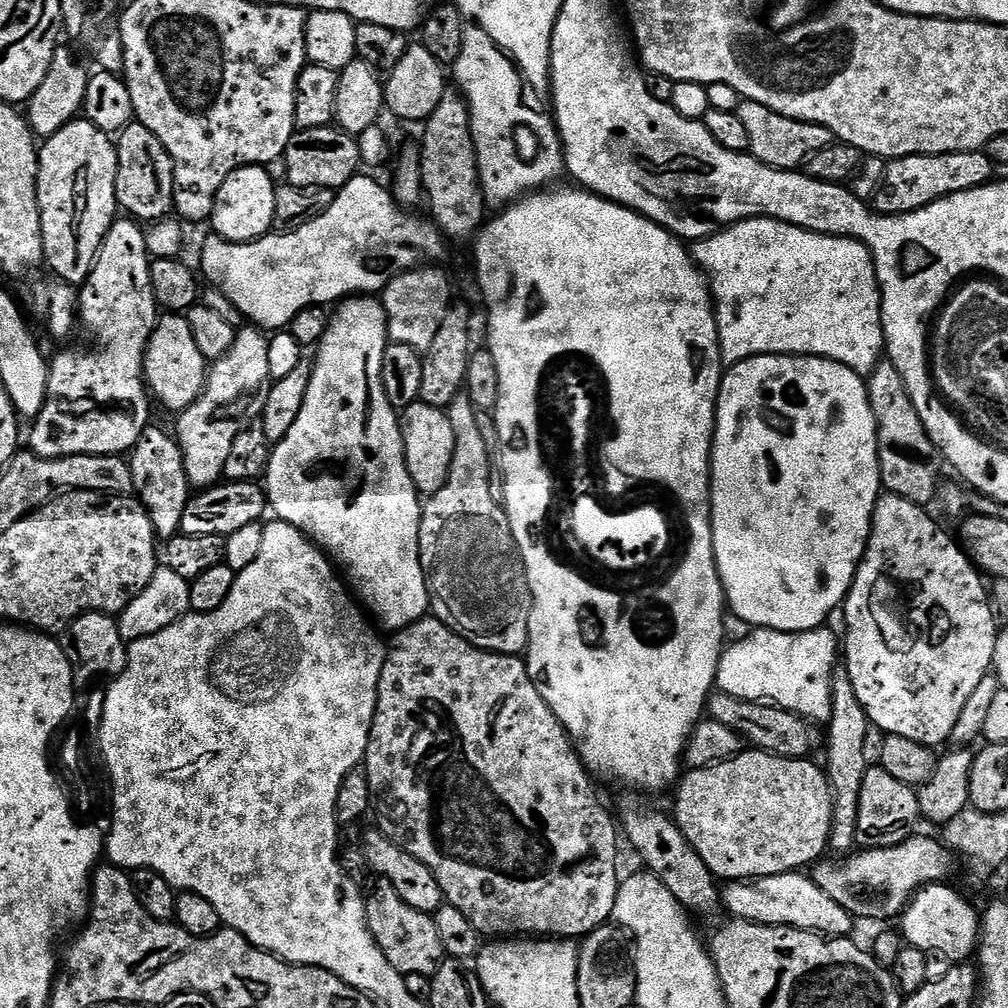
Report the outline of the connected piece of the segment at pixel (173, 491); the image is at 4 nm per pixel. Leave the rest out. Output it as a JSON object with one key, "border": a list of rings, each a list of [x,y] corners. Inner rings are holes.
{"border":[[[149,426],[130,453],[132,487],[140,503],[150,514],[150,522],[160,538],[175,536],[180,532],[182,514],[190,499],[190,485],[180,441],[171,431],[168,432]]]}

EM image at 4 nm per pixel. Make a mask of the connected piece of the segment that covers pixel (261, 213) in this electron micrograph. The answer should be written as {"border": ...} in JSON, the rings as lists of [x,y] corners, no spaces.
{"border":[[[248,164],[244,168],[234,170],[234,174],[230,174],[226,182],[222,182],[216,195],[214,210],[210,217],[211,231],[221,236],[223,240],[239,244],[269,235],[273,231],[272,219],[277,187],[277,181],[270,178],[264,166]]]}

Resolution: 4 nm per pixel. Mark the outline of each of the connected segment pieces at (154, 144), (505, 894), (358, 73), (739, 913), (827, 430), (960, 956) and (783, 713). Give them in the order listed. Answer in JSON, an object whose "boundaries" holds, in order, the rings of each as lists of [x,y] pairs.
{"boundaries":[[[[138,122],[127,124],[118,133],[115,141],[118,154],[116,175],[116,202],[124,208],[129,217],[137,222],[155,222],[173,215],[172,195],[174,194],[174,166],[166,146],[154,138],[146,126]]],[[[429,614],[421,618],[418,622],[414,622],[410,626],[399,629],[395,633],[396,636],[390,640],[390,647],[387,649],[384,665],[382,666],[382,678],[378,682],[378,702],[376,703],[376,713],[374,714],[374,722],[370,730],[370,738],[368,739],[368,749],[364,755],[364,763],[362,767],[368,775],[368,785],[370,786],[370,794],[372,795],[371,811],[376,812],[376,820],[379,831],[383,832],[388,839],[393,840],[395,844],[404,852],[408,852],[414,858],[418,858],[418,862],[422,862],[422,866],[426,866],[434,874],[434,878],[438,878],[438,886],[444,891],[444,899],[447,903],[453,904],[458,910],[462,910],[462,914],[466,914],[466,918],[470,918],[470,926],[474,926],[474,930],[479,932],[484,938],[516,938],[521,934],[527,934],[532,938],[583,938],[592,932],[595,928],[600,928],[603,924],[611,921],[611,911],[614,908],[615,894],[619,890],[621,877],[616,877],[616,836],[618,840],[618,824],[606,809],[600,805],[600,800],[596,797],[596,788],[593,777],[587,768],[580,761],[580,755],[576,753],[576,749],[572,747],[572,740],[568,737],[568,731],[562,726],[562,722],[558,722],[558,718],[554,714],[554,710],[550,710],[550,706],[546,706],[546,702],[542,698],[542,694],[538,694],[538,690],[534,686],[534,682],[528,673],[528,665],[520,656],[500,656],[497,652],[483,652],[481,648],[476,648],[470,642],[466,642],[454,630],[450,630],[443,622],[437,620],[435,615]]],[[[357,23],[356,55],[359,58],[352,60],[339,71],[338,98],[335,99],[334,120],[344,132],[359,136],[366,129],[377,125],[377,118],[384,110],[384,89],[381,79],[377,78],[370,67],[377,68],[381,74],[392,72],[394,66],[398,66],[398,58],[402,58],[408,46],[409,41],[403,32],[395,32],[393,28],[386,26]]],[[[799,871],[762,876],[747,882],[732,882],[723,889],[722,904],[728,907],[728,916],[749,920],[755,924],[777,924],[783,928],[802,928],[806,932],[818,932],[829,938],[844,938],[854,924],[854,918],[826,890],[819,888],[811,875]]],[[[752,356],[731,365],[723,373],[720,381],[720,396],[716,400],[716,434],[712,438],[712,462],[710,465],[710,503],[712,506],[712,541],[714,542],[714,554],[716,555],[716,569],[720,572],[720,580],[724,584],[724,595],[727,607],[731,615],[745,620],[747,624],[757,629],[772,628],[775,632],[809,632],[811,628],[821,627],[824,620],[832,611],[839,609],[848,599],[848,591],[852,589],[856,581],[856,571],[860,569],[860,562],[864,559],[864,552],[868,548],[868,535],[872,533],[872,515],[876,509],[876,501],[882,495],[880,483],[880,451],[876,448],[878,434],[876,433],[876,419],[874,410],[870,406],[868,397],[868,385],[861,373],[850,370],[850,366],[839,364],[833,360],[827,360],[821,356]]],[[[947,883],[928,884],[925,888],[921,888],[912,901],[908,903],[907,908],[902,913],[902,921],[904,920],[904,928],[902,928],[903,939],[907,941],[911,947],[922,950],[929,954],[941,952],[946,959],[952,960],[948,962],[964,962],[969,959],[968,955],[975,953],[978,948],[980,938],[980,922],[981,913],[976,912],[976,908],[968,900],[963,900],[958,893],[952,888],[947,888]]],[[[717,691],[709,695],[706,712],[714,722],[722,722],[722,726],[737,732],[740,739],[751,745],[753,749],[769,752],[772,756],[784,756],[787,760],[808,758],[813,755],[812,748],[818,747],[819,744],[821,747],[822,744],[821,729],[819,732],[816,729],[819,727],[813,721],[771,704],[754,700],[739,700],[730,694]]]]}

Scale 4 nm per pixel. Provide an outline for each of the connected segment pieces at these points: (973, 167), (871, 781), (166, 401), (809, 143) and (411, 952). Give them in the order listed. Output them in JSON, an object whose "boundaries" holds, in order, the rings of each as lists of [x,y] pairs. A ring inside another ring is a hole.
{"boundaries":[[[[987,151],[951,152],[933,156],[903,156],[885,167],[880,189],[874,197],[875,211],[885,216],[900,216],[930,206],[950,194],[990,184],[994,179],[994,165]]],[[[869,766],[866,778],[862,780],[862,794],[858,796],[858,826],[856,827],[856,843],[864,848],[889,848],[906,842],[917,831],[916,823],[921,823],[918,791],[906,782],[898,782],[891,774],[879,766]]],[[[164,314],[157,319],[144,349],[144,378],[146,387],[164,408],[179,414],[189,408],[204,391],[206,361],[184,314]]],[[[741,99],[740,108],[736,113],[738,118],[742,118],[746,134],[750,137],[748,152],[754,159],[761,160],[771,168],[799,169],[807,165],[808,159],[818,154],[818,150],[834,142],[832,131],[826,126],[786,118],[753,100]]],[[[377,879],[375,883],[376,889],[367,893],[364,909],[370,934],[382,954],[386,954],[386,962],[390,962],[390,966],[394,966],[394,970],[398,970],[406,978],[432,977],[445,959],[442,938],[438,938],[435,919],[429,913],[414,910],[414,906],[406,906],[406,902],[402,902],[398,890],[394,890],[390,882]]]]}

